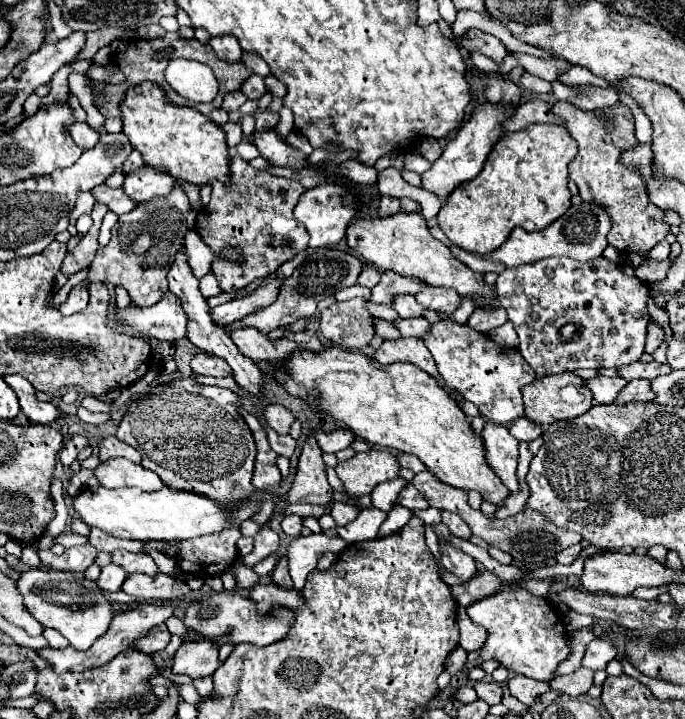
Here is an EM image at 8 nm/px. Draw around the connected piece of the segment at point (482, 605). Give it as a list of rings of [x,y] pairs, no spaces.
[[[450,536],[447,541],[477,561],[481,561],[487,567],[487,571],[499,577],[503,585],[503,589],[499,589],[497,593],[487,595],[467,607],[469,619],[487,629],[487,639],[479,649],[479,661],[495,659],[501,663],[501,667],[517,675],[533,677],[537,681],[551,681],[557,665],[571,655],[571,647],[567,643],[567,631],[561,615],[553,611],[551,603],[545,597],[535,597],[525,587],[521,587],[523,579],[531,579],[525,563],[513,561],[511,565],[501,565],[499,561],[491,559],[485,549],[468,540]]]

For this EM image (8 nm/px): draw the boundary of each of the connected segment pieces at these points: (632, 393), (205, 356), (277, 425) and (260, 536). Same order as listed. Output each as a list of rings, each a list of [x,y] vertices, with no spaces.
[[[631,379],[625,387],[625,391],[621,391],[621,397],[617,397],[617,403],[653,401],[655,397],[657,397],[657,393],[653,393],[649,379]]]
[[[197,353],[191,359],[191,369],[197,375],[209,375],[209,377],[233,377],[231,367],[221,361],[219,357],[213,357],[209,353]]]
[[[269,405],[267,409],[265,409],[265,423],[273,429],[273,431],[277,431],[279,435],[289,435],[289,427],[291,427],[291,423],[293,423],[293,413],[289,411],[289,409],[285,409],[283,405]]]
[[[263,527],[257,535],[255,535],[255,549],[243,557],[245,563],[249,565],[255,565],[257,561],[261,561],[263,557],[267,557],[269,553],[277,551],[277,545],[279,545],[279,535],[269,529],[269,527]]]

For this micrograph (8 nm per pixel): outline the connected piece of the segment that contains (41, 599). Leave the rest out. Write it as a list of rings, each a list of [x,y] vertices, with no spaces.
[[[31,569],[21,575],[21,579],[17,581],[17,589],[25,597],[27,611],[43,627],[57,629],[77,651],[87,651],[101,635],[105,635],[115,617],[113,603],[107,601],[105,593],[97,587],[97,583],[87,581],[83,573],[43,573],[41,569]]]

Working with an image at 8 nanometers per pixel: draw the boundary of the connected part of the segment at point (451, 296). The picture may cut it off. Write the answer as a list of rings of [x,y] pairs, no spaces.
[[[425,287],[417,297],[415,297],[425,309],[433,309],[443,315],[451,315],[463,301],[457,291],[443,289],[443,287]]]

